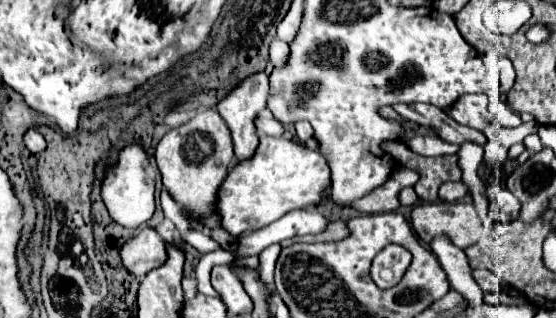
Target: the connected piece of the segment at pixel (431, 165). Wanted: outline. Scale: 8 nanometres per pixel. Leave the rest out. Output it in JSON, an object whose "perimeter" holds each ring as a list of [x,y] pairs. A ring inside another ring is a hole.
{"perimeter":[[[400,140],[382,142],[382,150],[390,154],[400,166],[416,170],[420,180],[416,182],[416,194],[422,202],[440,202],[438,188],[444,182],[460,182],[462,174],[458,168],[458,156],[438,156],[438,158],[424,158],[408,150]]]}

